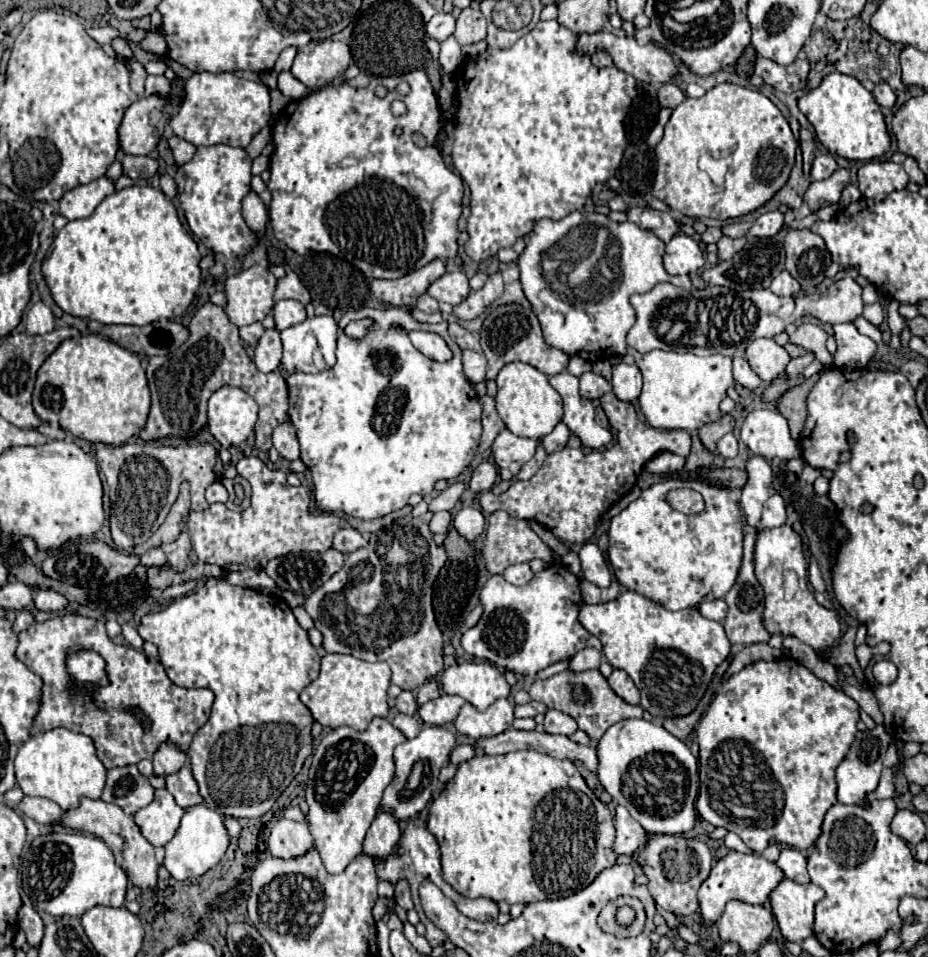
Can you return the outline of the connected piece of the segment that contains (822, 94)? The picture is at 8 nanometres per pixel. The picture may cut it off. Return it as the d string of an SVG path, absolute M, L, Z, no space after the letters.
M833 72L823 78L821 86L799 98L799 108L813 124L821 144L847 160L873 160L883 156L891 146L885 116L873 94L853 76Z

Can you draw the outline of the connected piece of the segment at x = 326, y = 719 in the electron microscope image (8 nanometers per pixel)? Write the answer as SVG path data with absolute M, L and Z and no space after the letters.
M327 654L321 660L321 674L301 692L301 702L311 710L313 718L327 728L349 726L357 732L367 730L375 716L387 718L387 688L391 684L391 670L385 662L365 662L347 654Z

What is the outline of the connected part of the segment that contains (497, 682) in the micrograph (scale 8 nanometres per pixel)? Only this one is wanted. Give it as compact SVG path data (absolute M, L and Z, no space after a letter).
M463 662L443 670L439 684L445 694L457 694L477 710L487 710L495 700L509 696L505 676L489 662Z

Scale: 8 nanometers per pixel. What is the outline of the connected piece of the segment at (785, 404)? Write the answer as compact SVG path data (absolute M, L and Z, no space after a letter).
M817 374L811 376L809 380L805 380L803 386L791 388L777 404L779 412L789 420L789 430L791 430L793 438L799 438L799 434L803 430L803 424L805 424L805 418L807 418L805 398L807 398L807 394L809 394L809 390L813 388L815 382L817 382Z

